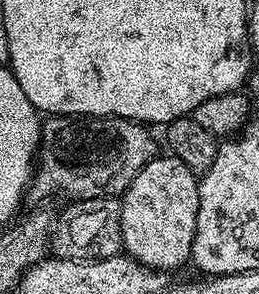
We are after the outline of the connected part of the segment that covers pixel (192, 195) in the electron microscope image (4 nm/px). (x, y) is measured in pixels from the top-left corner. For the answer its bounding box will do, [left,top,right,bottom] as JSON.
[120,154,200,273]

